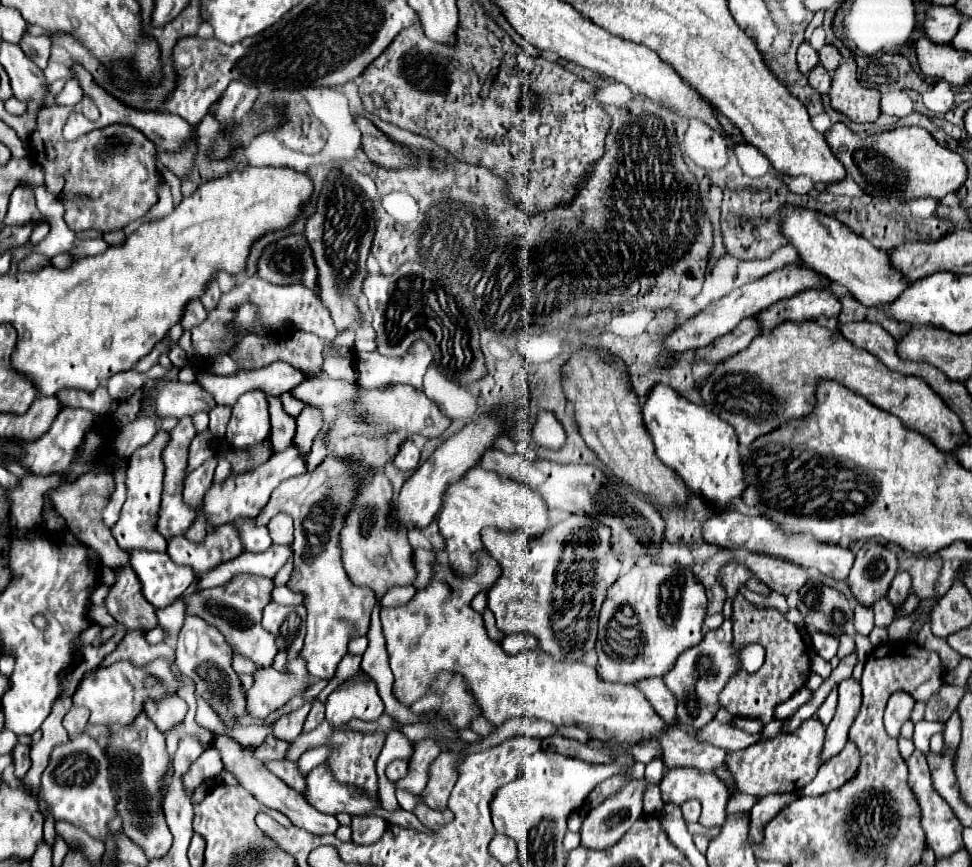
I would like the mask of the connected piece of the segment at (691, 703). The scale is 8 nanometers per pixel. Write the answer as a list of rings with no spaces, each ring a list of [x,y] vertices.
[[[726,618],[724,624],[718,630],[706,632],[704,640],[694,646],[692,650],[686,650],[680,654],[680,658],[674,662],[674,666],[664,674],[664,682],[670,688],[670,692],[676,696],[676,714],[678,722],[682,726],[690,728],[702,728],[706,722],[710,722],[720,708],[718,704],[718,692],[724,688],[724,682],[734,674],[736,668],[744,668],[748,672],[756,672],[764,662],[764,648],[750,644],[742,652],[732,650],[732,618]]]

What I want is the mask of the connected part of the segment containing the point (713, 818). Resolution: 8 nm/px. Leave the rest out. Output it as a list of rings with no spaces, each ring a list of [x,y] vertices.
[[[672,768],[660,782],[662,800],[682,804],[690,798],[698,798],[702,804],[700,822],[704,826],[722,826],[724,810],[728,802],[728,790],[724,782],[712,770],[700,768]]]

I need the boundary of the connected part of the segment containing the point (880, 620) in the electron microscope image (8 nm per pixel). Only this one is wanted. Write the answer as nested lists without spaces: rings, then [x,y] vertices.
[[[886,596],[876,600],[872,610],[874,610],[874,616],[876,616],[876,626],[888,626],[892,622],[892,604]]]

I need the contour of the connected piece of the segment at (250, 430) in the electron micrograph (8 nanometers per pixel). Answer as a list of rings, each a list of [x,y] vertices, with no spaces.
[[[264,390],[244,392],[232,408],[226,438],[236,448],[252,446],[270,436],[268,398]]]

